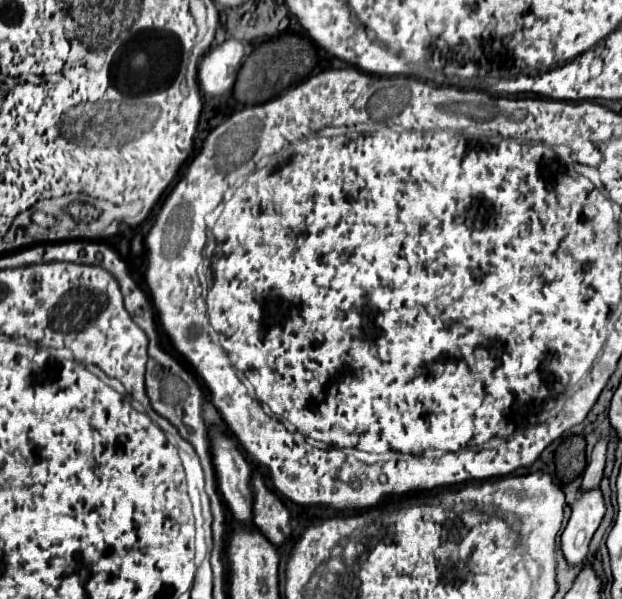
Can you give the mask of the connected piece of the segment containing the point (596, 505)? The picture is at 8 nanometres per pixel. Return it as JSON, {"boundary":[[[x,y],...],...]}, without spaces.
{"boundary":[[[601,490],[585,492],[577,498],[571,510],[571,518],[567,528],[561,534],[561,552],[567,560],[567,564],[575,566],[585,560],[589,554],[589,542],[599,528],[601,520],[605,516],[605,502],[601,496]]]}

